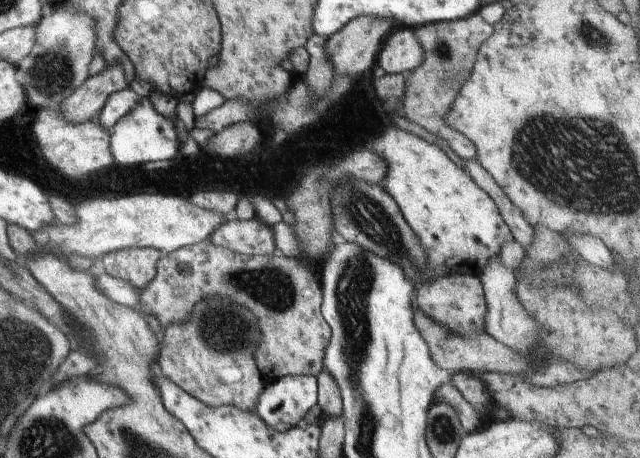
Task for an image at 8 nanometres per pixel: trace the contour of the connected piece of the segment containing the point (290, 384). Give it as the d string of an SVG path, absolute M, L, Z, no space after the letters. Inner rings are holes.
M286 374L264 386L256 410L266 426L282 432L294 428L317 404L317 400L316 376Z

